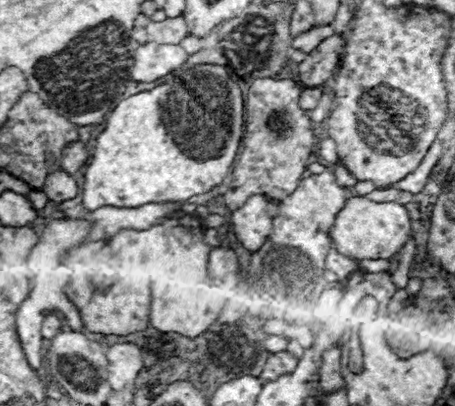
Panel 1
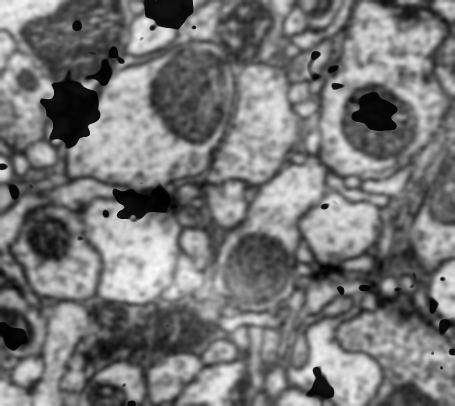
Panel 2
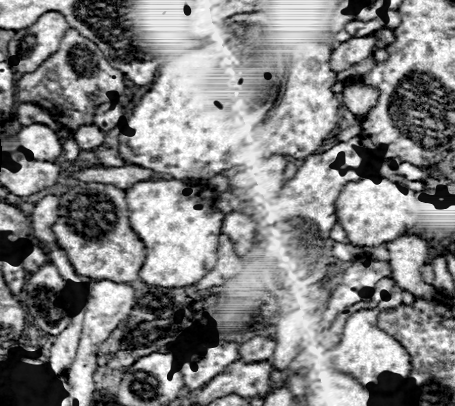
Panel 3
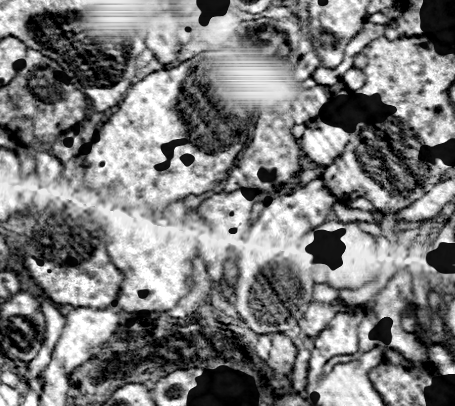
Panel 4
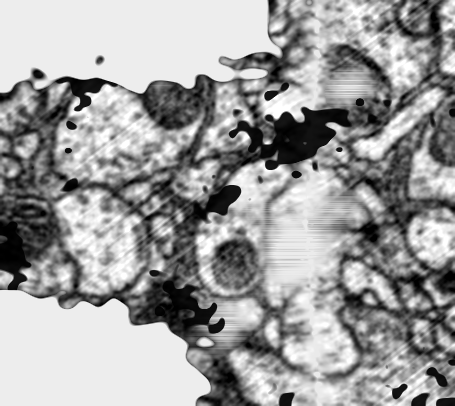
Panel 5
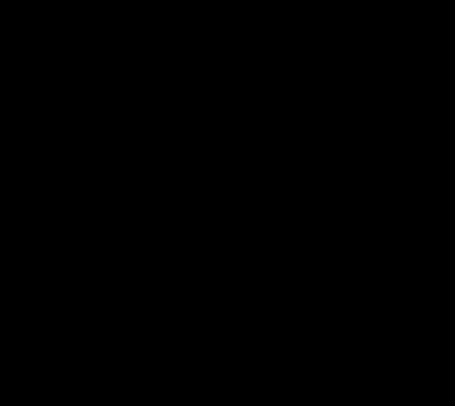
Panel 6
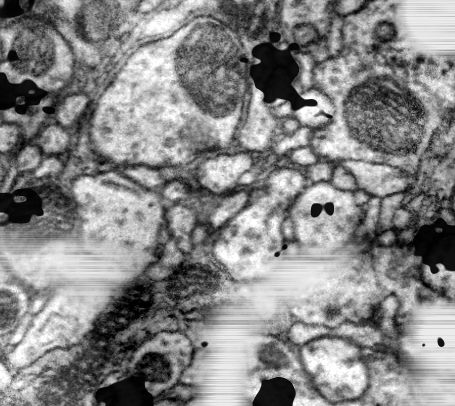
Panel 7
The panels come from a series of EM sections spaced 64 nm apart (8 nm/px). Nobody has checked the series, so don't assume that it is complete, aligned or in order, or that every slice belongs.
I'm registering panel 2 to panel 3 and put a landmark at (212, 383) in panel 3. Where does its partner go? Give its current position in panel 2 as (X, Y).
(175, 392)

